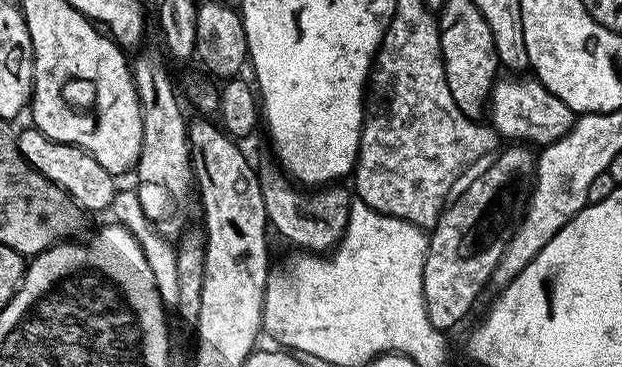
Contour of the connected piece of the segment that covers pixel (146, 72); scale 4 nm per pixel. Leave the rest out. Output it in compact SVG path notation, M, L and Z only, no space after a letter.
M139 51L138 57L133 57L132 60L132 71L134 73L134 85L136 86L136 94L140 98L140 114L142 115L142 121L144 122L144 138L142 139L142 153L138 159L136 165L136 173L138 172L138 180L143 184L143 188L137 189L138 197L140 198L140 206L144 206L144 214L148 214L148 222L152 222L152 226L156 226L156 230L162 236L166 237L167 240L174 242L181 237L182 233L186 231L188 225L191 223L190 220L190 192L192 196L192 189L195 187L196 181L194 178L194 166L190 158L190 133L188 131L188 116L182 113L182 104L178 101L178 96L174 93L174 84L170 81L170 76L166 73L166 68L162 65L163 57L157 56L154 52L142 52Z

